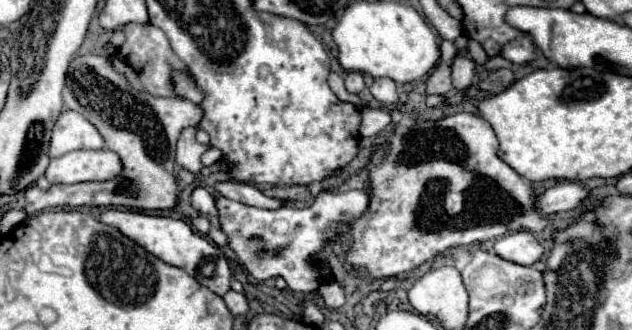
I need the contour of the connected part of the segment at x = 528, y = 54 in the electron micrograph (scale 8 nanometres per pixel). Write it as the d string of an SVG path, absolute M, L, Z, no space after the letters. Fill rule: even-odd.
M520 34L518 38L514 38L512 42L508 42L502 50L502 56L508 58L510 62L514 64L526 64L526 62L532 62L538 54L538 48L536 44L532 42L530 36L524 36Z

